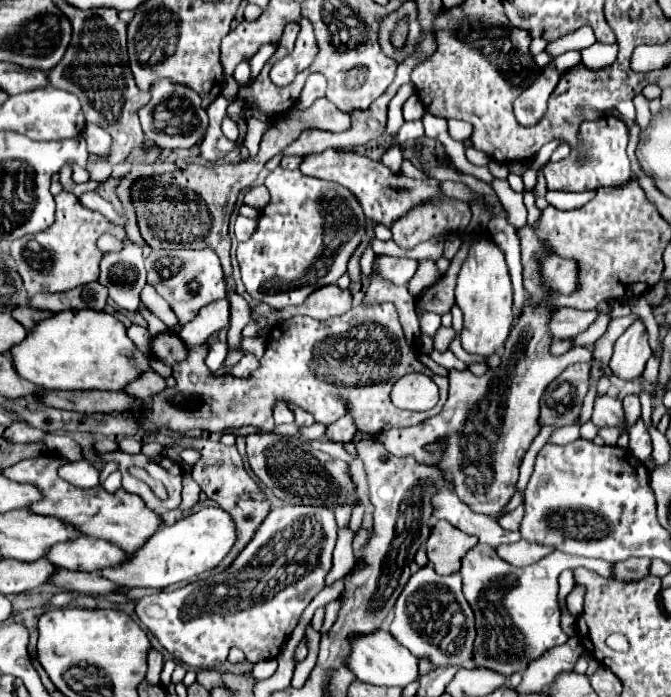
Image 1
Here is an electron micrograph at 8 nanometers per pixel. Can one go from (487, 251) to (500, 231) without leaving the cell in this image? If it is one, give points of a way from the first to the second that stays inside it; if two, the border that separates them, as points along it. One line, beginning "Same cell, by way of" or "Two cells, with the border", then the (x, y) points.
Two cells, with the border (488, 237), (491, 238), (500, 247), (500, 250), (502, 250), (502, 252), (504, 253), (505, 261), (509, 268), (511, 283), (513, 286), (514, 322)

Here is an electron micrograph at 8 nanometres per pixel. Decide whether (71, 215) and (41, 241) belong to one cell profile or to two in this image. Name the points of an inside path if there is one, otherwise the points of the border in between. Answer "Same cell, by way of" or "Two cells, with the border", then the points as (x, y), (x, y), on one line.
Same cell, by way of (62, 226)

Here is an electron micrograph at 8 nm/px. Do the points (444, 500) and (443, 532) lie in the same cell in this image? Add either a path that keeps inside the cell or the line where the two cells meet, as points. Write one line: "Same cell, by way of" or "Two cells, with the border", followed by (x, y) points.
Two cells, with the border (431, 533), (434, 530), (434, 526), (436, 526), (436, 522), (447, 520), (452, 526), (459, 528), (462, 532), (476, 536), (477, 543)

